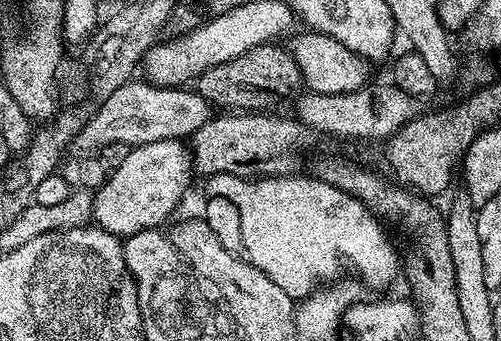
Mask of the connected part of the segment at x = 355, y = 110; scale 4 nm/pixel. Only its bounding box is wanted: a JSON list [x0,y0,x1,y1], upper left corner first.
[295,86,422,141]

